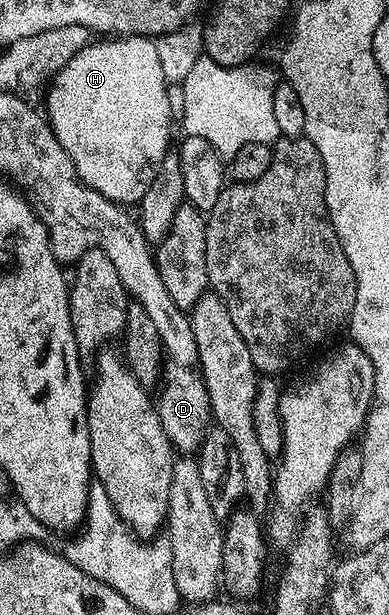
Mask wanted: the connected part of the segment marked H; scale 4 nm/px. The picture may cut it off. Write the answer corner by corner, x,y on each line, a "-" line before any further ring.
145,36
96,39
94,42
87,44
81,54
74,57
68,65
62,68
46,89
46,92
48,92
45,115
51,124
53,134
57,134
57,142
61,142
65,146
65,154
69,154
69,158
73,158
73,164
77,166
77,172
85,183
93,190
97,190
97,194
109,198
115,204
138,205
148,190
149,184
153,182
158,167
161,166
162,159
169,151
167,143
171,140
171,96
167,93
167,89
169,89
169,83
161,68
161,57
158,53
156,41

